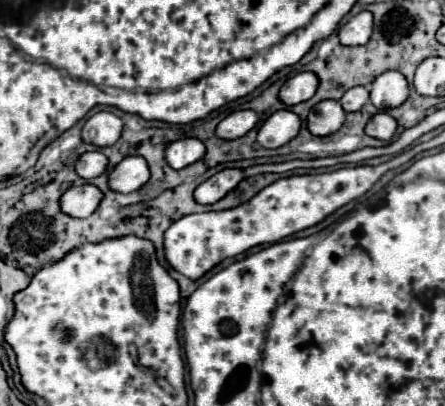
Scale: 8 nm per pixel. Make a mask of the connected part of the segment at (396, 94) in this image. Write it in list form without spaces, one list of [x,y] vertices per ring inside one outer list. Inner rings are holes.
[[[385,71],[371,83],[371,103],[385,111],[391,107],[399,107],[407,99],[407,79],[399,71]]]

